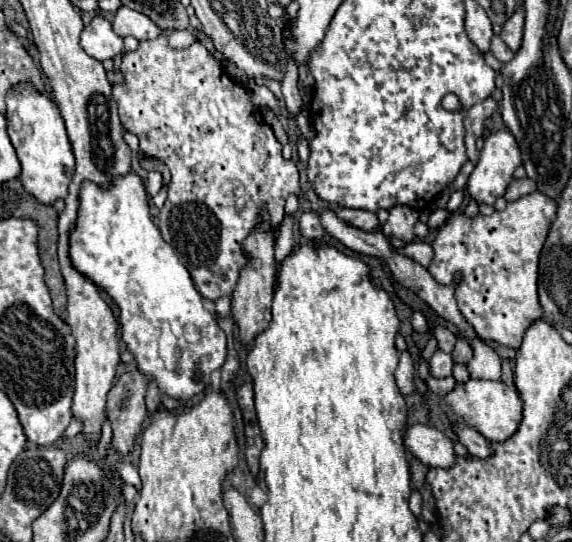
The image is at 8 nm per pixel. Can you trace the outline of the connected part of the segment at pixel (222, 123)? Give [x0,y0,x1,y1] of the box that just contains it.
[112,36,300,302]

